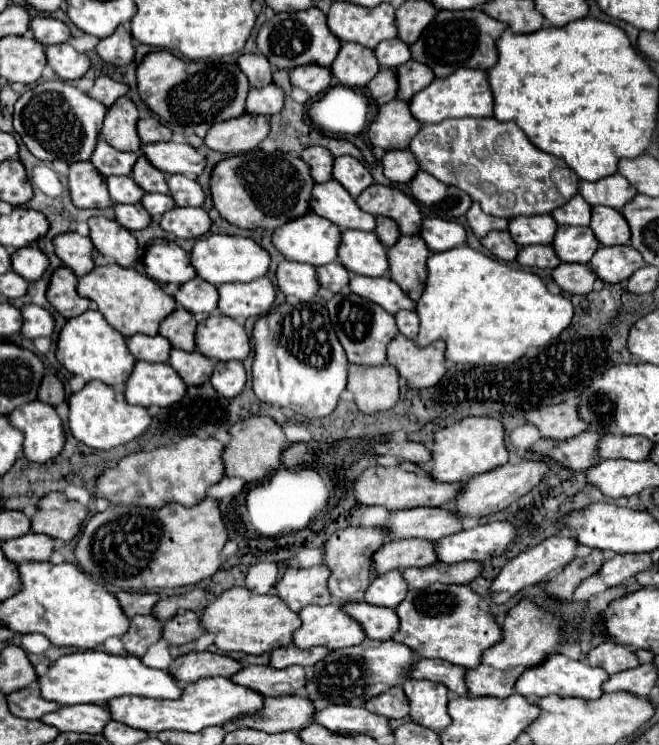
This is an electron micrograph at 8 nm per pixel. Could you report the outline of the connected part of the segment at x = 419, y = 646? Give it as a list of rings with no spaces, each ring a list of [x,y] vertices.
[[[432,584],[426,590],[410,588],[396,614],[400,618],[400,630],[392,636],[394,642],[406,644],[418,658],[438,658],[464,668],[476,668],[482,652],[500,642],[502,636],[482,598],[470,586]]]

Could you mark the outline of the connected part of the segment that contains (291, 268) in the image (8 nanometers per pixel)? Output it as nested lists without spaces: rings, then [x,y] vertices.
[[[284,260],[276,272],[278,288],[286,296],[296,296],[298,300],[310,302],[320,290],[320,282],[316,278],[316,268],[302,262]]]

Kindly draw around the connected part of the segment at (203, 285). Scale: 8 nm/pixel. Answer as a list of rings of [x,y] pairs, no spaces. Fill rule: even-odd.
[[[196,276],[194,280],[190,280],[178,288],[174,292],[174,298],[180,306],[190,310],[192,314],[196,314],[196,312],[210,314],[218,306],[218,288]]]

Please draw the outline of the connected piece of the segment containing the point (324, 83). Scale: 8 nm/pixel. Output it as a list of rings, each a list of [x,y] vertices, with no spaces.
[[[306,64],[290,70],[292,86],[306,90],[310,96],[322,94],[330,86],[330,68],[318,64]]]

